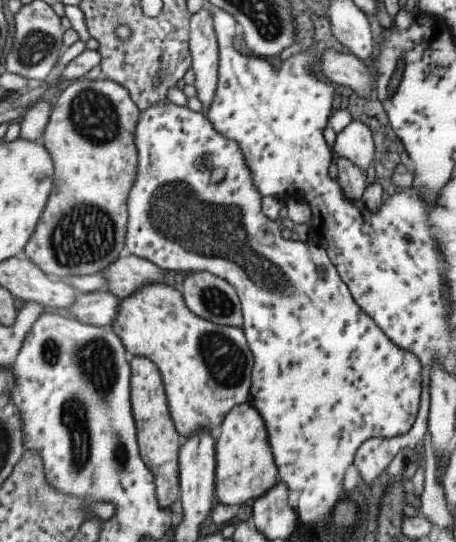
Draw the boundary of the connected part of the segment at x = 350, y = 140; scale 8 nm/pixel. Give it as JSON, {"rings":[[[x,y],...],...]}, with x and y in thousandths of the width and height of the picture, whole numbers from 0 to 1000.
{"rings":[[[772,221],[748,247],[739,249],[730,279],[743,290],[765,293],[781,308],[803,315],[809,301],[820,293],[818,251],[809,249],[800,229]]]}

